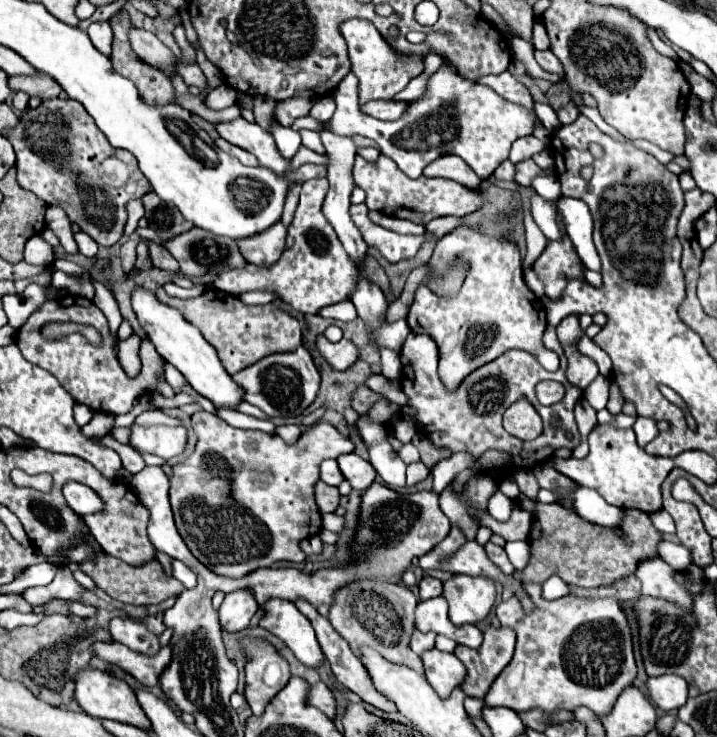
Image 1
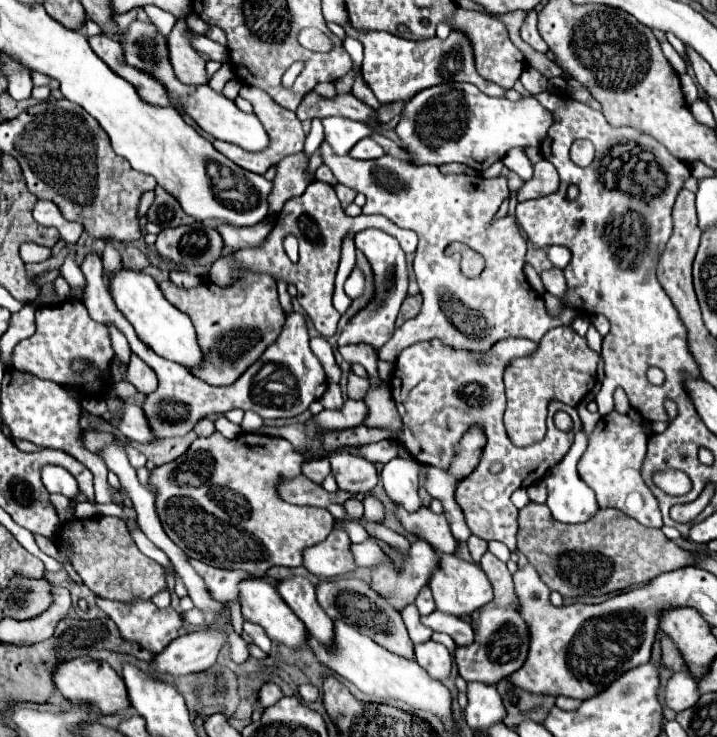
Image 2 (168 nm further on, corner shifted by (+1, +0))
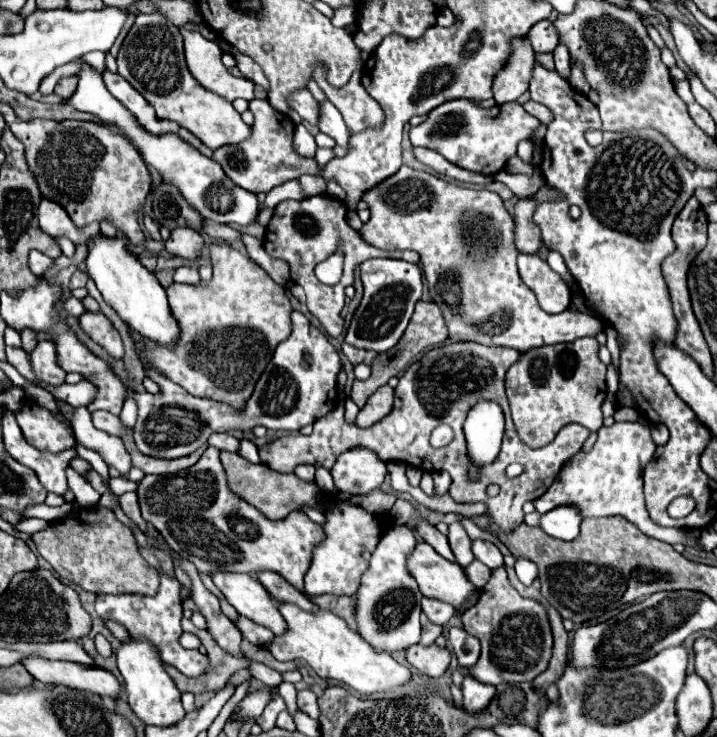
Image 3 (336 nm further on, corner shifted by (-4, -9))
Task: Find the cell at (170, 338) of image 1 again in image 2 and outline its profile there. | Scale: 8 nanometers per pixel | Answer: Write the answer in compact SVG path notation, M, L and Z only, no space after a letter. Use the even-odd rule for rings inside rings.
M121 270L111 276L111 296L117 304L117 308L123 312L123 316L131 322L135 328L139 340L143 340L155 354L177 362L185 366L187 370L201 370L203 368L203 350L199 348L197 332L193 324L189 322L189 316L185 312L179 312L173 304L169 304L155 280L149 274L133 272L133 270Z

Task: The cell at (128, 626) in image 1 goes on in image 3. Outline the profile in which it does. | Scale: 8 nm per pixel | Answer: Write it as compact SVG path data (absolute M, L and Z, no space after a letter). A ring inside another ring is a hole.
M138 547L140 555L160 573L160 587L156 595L136 595L136 593L122 593L122 595L98 595L96 599L96 613L102 619L112 619L122 623L130 635L140 635L146 637L148 641L152 641L162 655L162 661L166 665L172 665L174 669L178 669L182 675L186 677L198 677L204 673L204 669L208 667L208 657L198 653L198 651L188 651L182 649L178 639L182 635L182 627L180 627L180 619L182 619L182 597L180 597L180 581L176 577L168 577L164 573L164 569L160 567L158 557L152 553L152 549L148 547Z

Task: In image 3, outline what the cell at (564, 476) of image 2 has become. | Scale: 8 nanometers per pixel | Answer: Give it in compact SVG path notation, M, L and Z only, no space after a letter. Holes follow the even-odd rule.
M558 507L550 511L548 515L540 517L542 531L562 541L574 541L578 537L580 523L582 523L580 513L572 507Z

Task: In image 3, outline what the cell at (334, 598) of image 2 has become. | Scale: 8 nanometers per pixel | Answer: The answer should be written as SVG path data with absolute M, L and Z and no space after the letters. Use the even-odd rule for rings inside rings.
M318 595L318 597L310 597L312 603L316 603L320 609L328 609L332 613L336 613L338 617L342 617L348 627L352 627L356 631L356 623L354 623L354 615L352 615L352 597L334 597L334 595Z

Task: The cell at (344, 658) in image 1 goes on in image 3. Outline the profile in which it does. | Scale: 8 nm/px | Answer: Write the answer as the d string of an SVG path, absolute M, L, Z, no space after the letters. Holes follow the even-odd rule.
M260 571L258 575L258 581L266 587L266 591L280 603L294 603L298 605L300 609L304 611L316 611L318 607L300 591L296 591L288 581L284 581L278 573L272 573L272 571Z

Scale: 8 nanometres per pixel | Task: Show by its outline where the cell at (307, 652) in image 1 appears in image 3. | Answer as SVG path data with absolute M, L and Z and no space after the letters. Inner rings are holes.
M210 573L214 585L222 591L226 601L244 617L252 619L258 625L268 627L274 635L282 635L286 631L284 619L276 609L274 599L262 587L256 577L246 573Z

